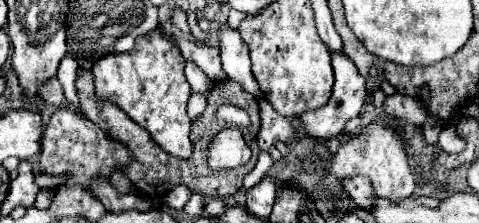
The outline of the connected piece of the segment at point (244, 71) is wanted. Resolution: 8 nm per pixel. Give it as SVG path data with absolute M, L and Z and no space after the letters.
M220 23L218 27L218 47L222 55L222 67L228 75L228 79L240 83L244 91L252 93L254 97L260 97L258 83L252 75L250 69L250 55L248 55L248 45L242 41L238 29L232 29L228 23Z

